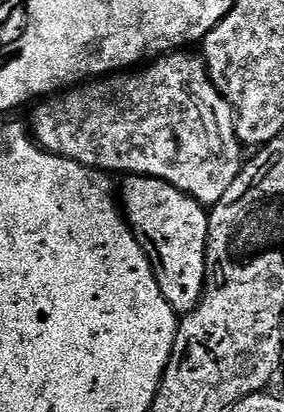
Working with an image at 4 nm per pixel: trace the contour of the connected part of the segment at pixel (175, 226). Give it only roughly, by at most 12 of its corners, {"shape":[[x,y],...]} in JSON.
{"shape":[[155,177],[120,185],[168,307],[206,286],[210,213]]}

